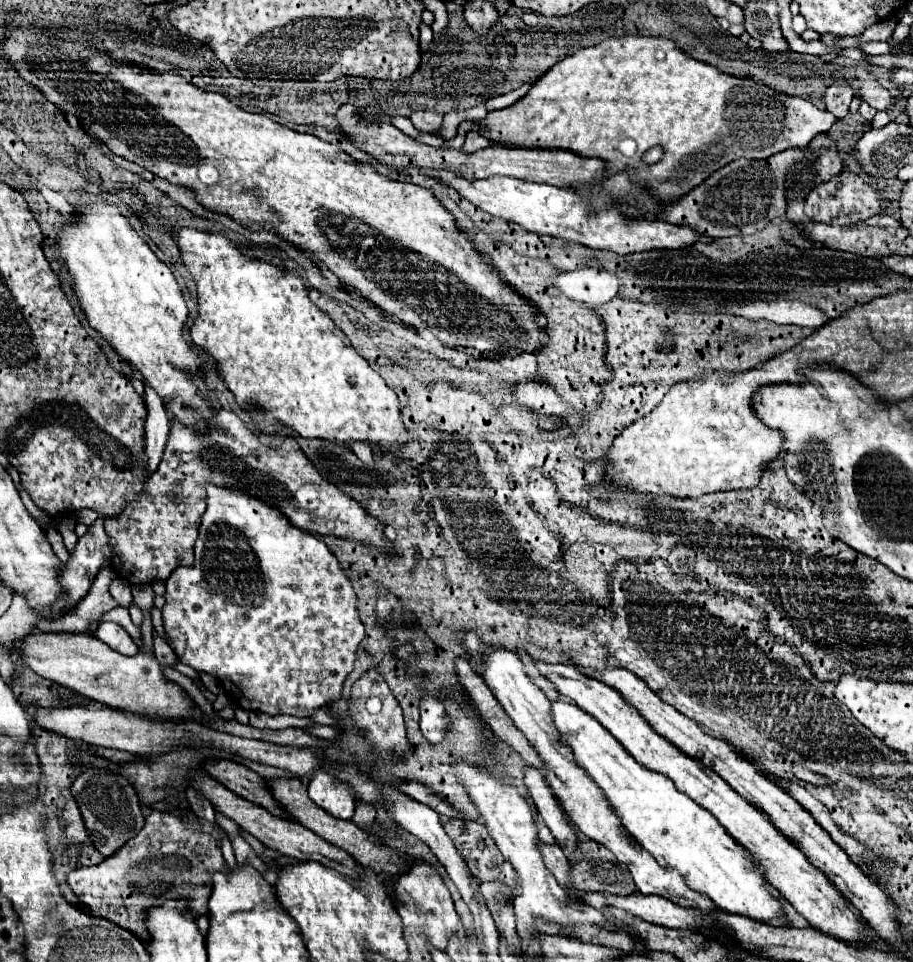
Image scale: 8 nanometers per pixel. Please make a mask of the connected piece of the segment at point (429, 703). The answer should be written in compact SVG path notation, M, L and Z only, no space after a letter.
M425 695L421 699L421 731L423 737L431 743L439 743L445 739L447 729L447 715L445 715L445 701L439 697Z

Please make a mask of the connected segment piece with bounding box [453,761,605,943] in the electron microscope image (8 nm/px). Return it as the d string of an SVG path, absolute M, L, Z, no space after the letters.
M465 761L453 765L453 769L463 779L465 789L467 789L469 797L473 799L473 803L477 805L477 809L481 813L481 821L487 825L499 851L505 855L505 859L517 871L521 895L517 895L513 899L513 907L515 907L515 919L517 919L517 933L521 935L523 943L529 943L531 935L527 929L535 931L537 917L557 919L557 923L601 923L601 919L605 919L605 915L601 911L577 911L573 907L573 901L567 897L567 893L561 889L557 879L545 867L541 853L535 845L537 827L533 823L533 811L525 803L525 799L521 799L517 795L517 789L511 787L509 783L503 783L503 779L495 779L489 773L481 771L475 765L469 765Z

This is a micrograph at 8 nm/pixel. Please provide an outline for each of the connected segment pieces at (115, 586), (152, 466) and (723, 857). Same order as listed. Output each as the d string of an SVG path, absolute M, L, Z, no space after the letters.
M113 579L113 581L111 581L111 585L109 585L109 593L113 595L113 599L115 599L121 607L129 607L131 601L133 601L129 585L127 585L125 581L121 581L121 579Z
M145 387L145 403L147 403L147 421L145 421L145 453L149 457L149 475L157 469L161 455L165 451L167 435L169 435L169 415L161 397L155 391Z
M557 699L551 703L551 715L561 739L573 749L577 763L603 789L627 831L653 853L657 863L681 871L689 887L707 893L721 911L745 915L761 923L773 919L783 921L785 899L769 893L763 871L745 855L745 851L741 851L741 847L737 847L737 843L733 843L731 835L713 819L713 815L709 815L709 811L677 791L665 775L641 767L597 719L577 705L567 699Z

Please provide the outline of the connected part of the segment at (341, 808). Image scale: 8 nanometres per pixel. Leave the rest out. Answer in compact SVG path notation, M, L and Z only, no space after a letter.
M317 771L309 783L309 797L315 805L337 819L351 819L355 813L355 799L347 785L333 779L325 771Z

